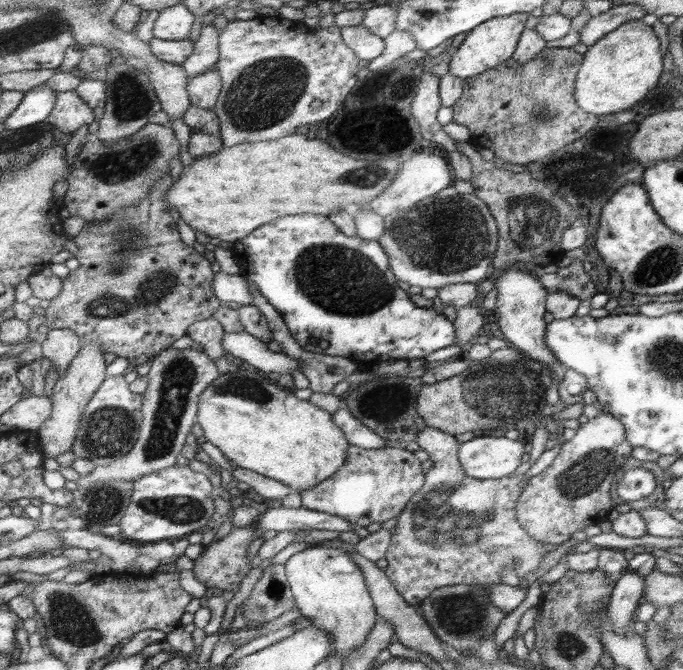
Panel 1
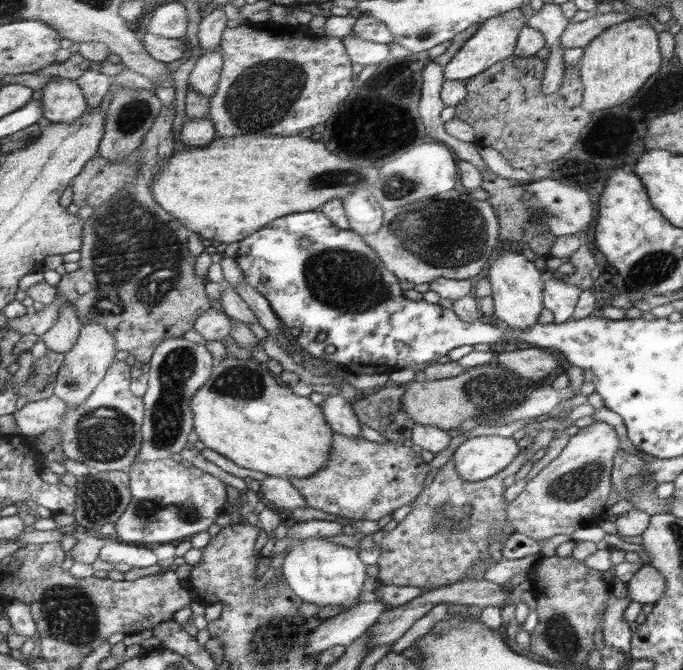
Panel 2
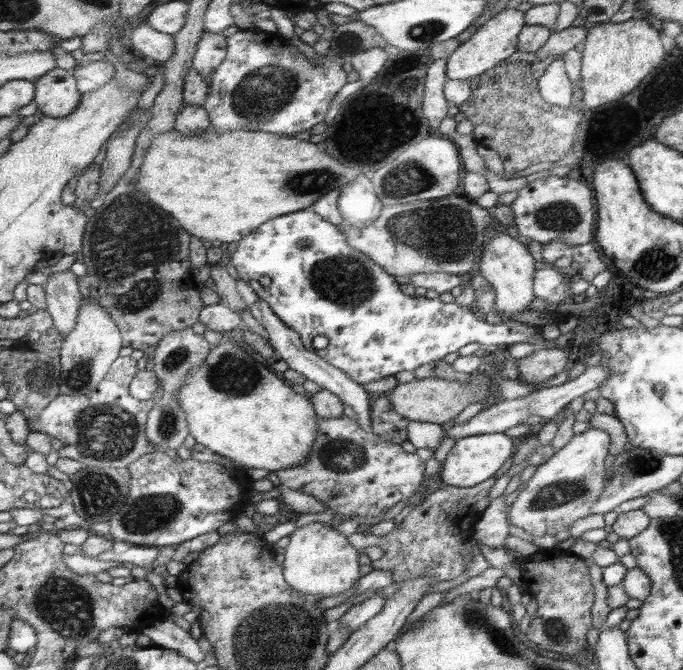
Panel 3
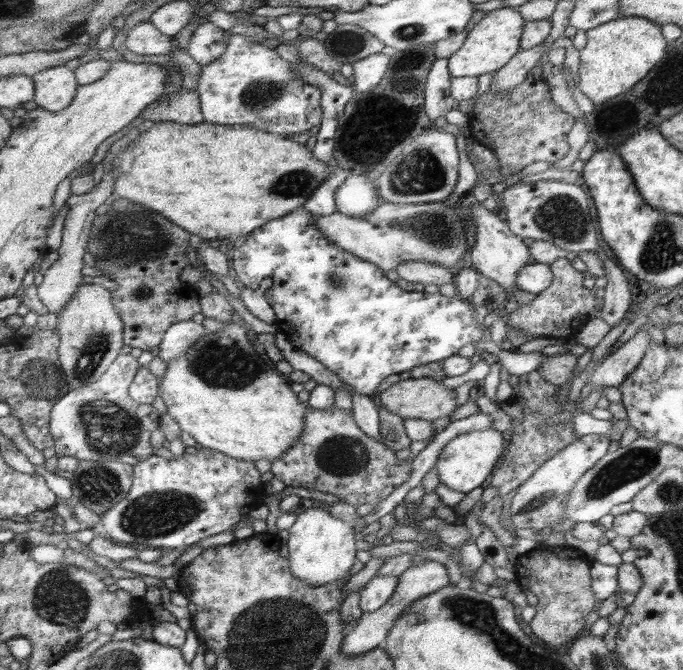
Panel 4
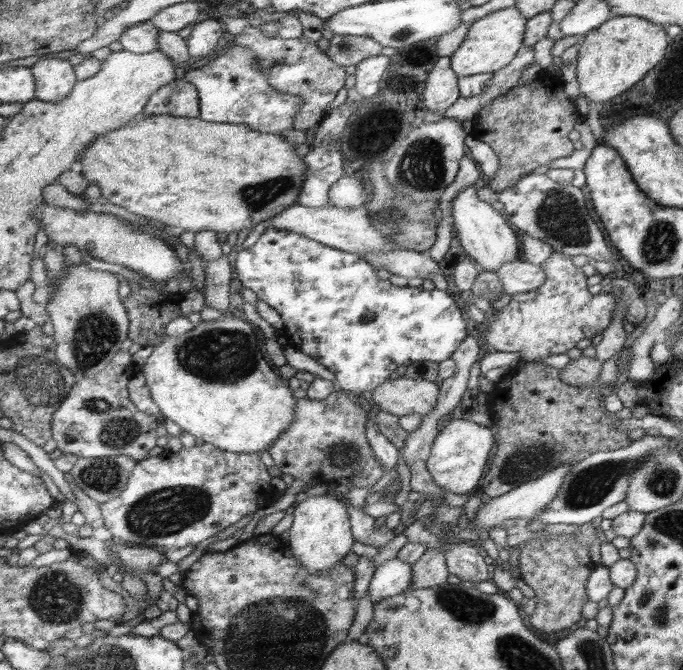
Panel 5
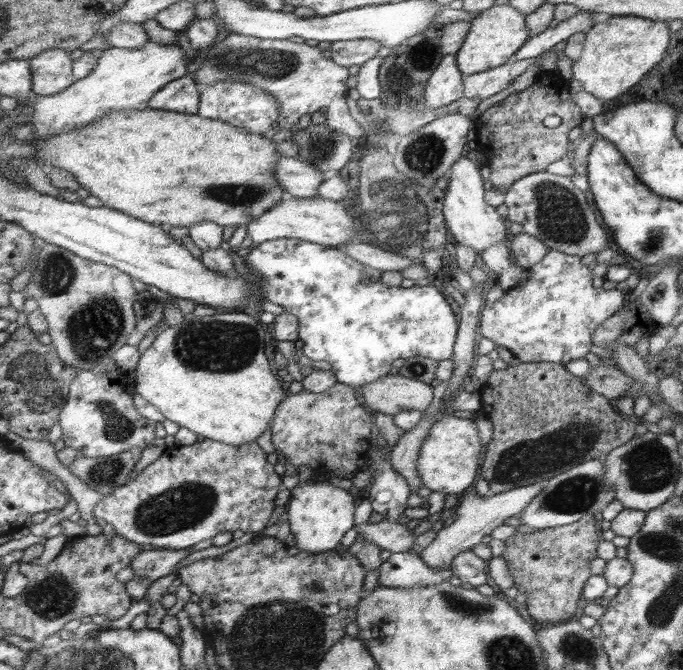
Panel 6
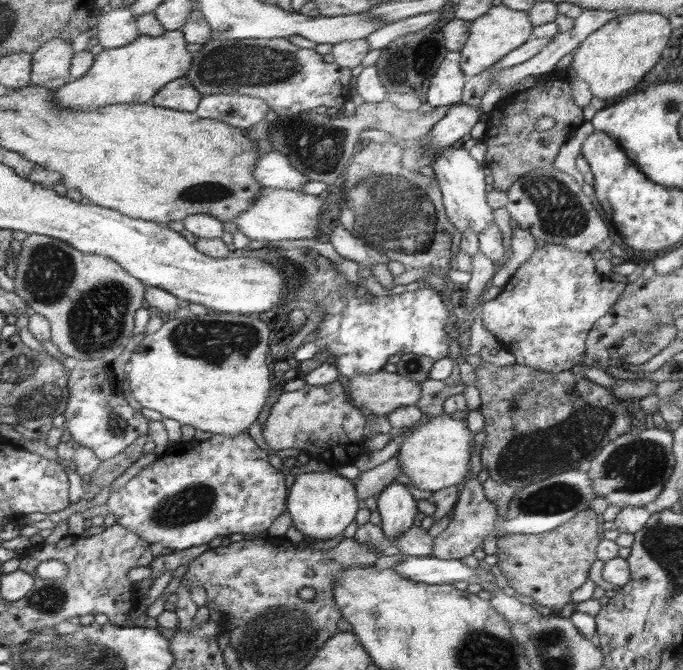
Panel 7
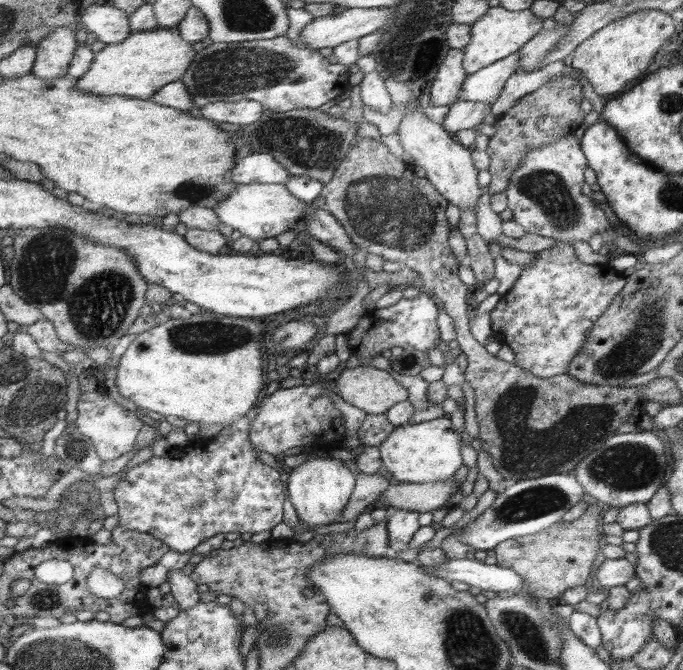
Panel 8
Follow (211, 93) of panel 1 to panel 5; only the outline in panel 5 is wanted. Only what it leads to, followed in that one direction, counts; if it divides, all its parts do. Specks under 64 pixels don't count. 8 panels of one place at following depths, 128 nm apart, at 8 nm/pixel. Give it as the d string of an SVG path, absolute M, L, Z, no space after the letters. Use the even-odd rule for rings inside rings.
M208 18L196 23L186 36L189 56L193 60L198 60L213 55L220 38L223 38L224 31L224 24L216 19Z

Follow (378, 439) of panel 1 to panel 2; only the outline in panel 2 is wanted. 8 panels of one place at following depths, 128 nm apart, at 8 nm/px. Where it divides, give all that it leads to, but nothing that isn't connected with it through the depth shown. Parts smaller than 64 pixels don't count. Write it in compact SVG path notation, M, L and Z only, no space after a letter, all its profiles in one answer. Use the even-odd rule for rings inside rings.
M328 395L328 398L322 402L321 406L328 424L335 433L348 435L348 437L362 435L353 402L340 395Z

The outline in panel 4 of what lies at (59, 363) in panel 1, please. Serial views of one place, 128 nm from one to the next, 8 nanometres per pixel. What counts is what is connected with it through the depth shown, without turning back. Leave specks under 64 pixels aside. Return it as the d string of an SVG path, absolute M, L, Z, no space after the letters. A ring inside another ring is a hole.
M106 171L102 177L102 182L91 193L84 195L71 194L65 203L68 206L68 212L66 212L64 220L61 245L57 249L59 257L46 270L43 281L37 290L40 300L48 307L51 316L60 313L60 309L72 299L72 295L83 282L83 275L80 271L84 268L82 257L83 254L86 254L86 244L90 240L90 228L92 228L92 222L97 216L97 208L102 206L107 198L112 195L115 178L116 172Z

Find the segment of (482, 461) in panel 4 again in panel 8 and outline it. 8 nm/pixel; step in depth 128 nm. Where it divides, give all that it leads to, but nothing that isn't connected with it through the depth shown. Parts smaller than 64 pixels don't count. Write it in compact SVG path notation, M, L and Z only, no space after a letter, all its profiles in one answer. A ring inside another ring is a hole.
M444 416L420 424L395 427L392 434L379 446L385 474L403 483L424 484L446 481L462 464L460 438L450 430L450 420Z

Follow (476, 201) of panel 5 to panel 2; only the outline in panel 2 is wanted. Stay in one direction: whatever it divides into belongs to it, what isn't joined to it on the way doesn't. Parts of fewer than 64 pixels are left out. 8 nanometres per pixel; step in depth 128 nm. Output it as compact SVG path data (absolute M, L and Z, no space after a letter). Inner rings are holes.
M513 246L506 247L498 257L492 259L492 268L488 271L494 301L494 318L500 318L513 330L525 330L538 324L541 310L546 306L544 298L544 276L546 270L538 270L524 254L516 252Z

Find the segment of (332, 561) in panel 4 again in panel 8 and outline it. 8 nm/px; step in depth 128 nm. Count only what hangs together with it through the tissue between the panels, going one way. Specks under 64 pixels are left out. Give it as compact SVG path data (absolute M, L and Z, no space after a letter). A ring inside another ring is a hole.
M320 455L310 457L299 466L290 468L286 476L288 496L298 519L311 527L338 523L340 513L346 510L346 505L351 500L356 482L354 474L344 465L344 462L330 456L320 457Z

